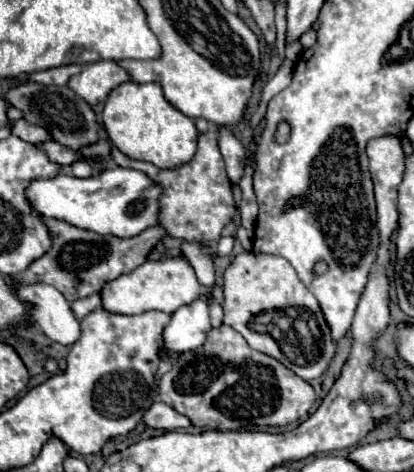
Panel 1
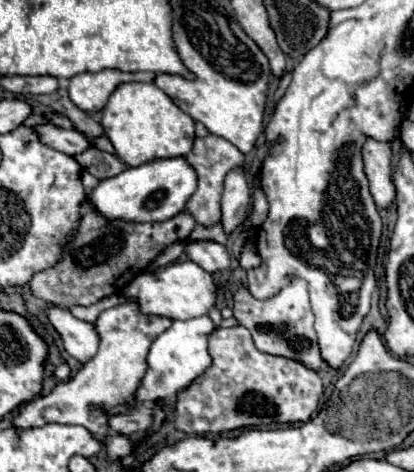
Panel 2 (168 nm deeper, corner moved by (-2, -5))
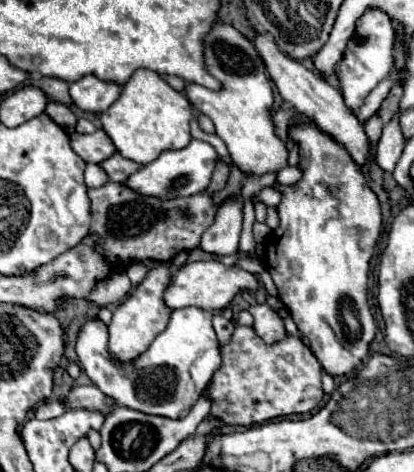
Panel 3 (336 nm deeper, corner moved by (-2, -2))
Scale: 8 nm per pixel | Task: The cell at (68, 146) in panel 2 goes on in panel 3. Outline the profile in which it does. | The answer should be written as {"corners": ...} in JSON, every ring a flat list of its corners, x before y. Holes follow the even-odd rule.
{"corners":[[98,129,92,135,70,133,70,147,86,163,102,163,106,157,110,157,112,153,116,153,114,143,110,141,110,137,102,129]]}

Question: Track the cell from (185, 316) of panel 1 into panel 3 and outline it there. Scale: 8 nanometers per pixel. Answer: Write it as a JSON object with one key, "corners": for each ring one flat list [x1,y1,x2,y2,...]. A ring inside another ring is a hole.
{"corners":[[184,307,184,309,172,311,168,327,152,341,148,351,144,355,140,355,136,361,132,361,130,365,114,361,108,355,106,343,108,343,108,327,100,319,88,319,80,327,78,337,76,337,76,355,78,355,80,365,86,371,86,375,118,405,130,407,130,409,136,409,142,413,150,413,150,415,170,417,170,419,182,419,182,417,186,417,186,413,190,413,192,405,198,401,198,397,210,383,214,371,222,363,220,361,220,343,212,329,212,313,198,309,198,307]]}

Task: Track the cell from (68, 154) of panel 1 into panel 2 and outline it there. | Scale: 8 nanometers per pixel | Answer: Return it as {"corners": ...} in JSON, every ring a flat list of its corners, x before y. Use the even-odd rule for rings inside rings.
{"corners":[[88,148,84,154,78,154,74,156,92,176,96,176,98,180,106,180,106,178,112,178,116,174,120,174,122,170,126,170,124,162,118,160,118,156,114,154,108,154,108,152,102,152,98,148]]}

